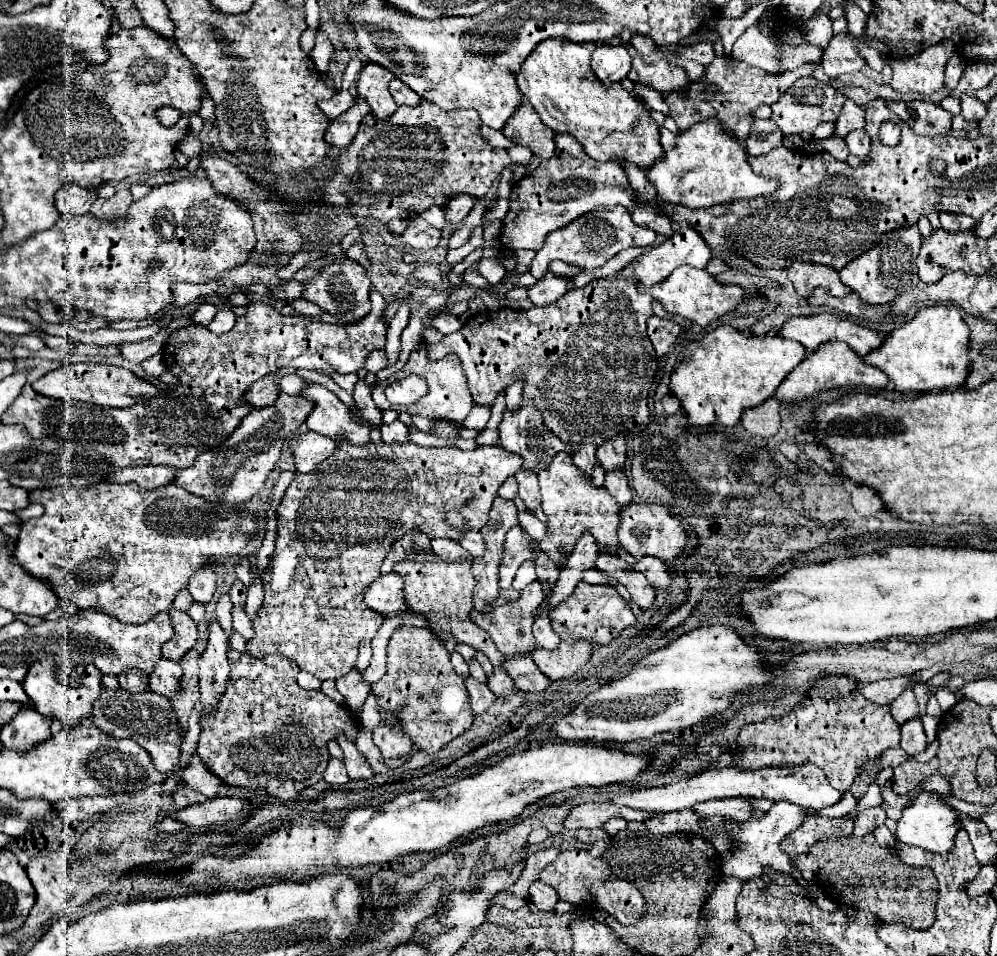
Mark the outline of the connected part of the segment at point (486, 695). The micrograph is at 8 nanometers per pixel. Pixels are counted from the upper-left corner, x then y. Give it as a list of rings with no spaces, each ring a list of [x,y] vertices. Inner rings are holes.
[[[472,675],[464,677],[464,685],[466,685],[468,693],[470,693],[470,705],[472,705],[472,711],[474,711],[476,715],[484,713],[484,711],[492,705],[492,701],[496,699],[494,693],[486,687],[486,683],[476,681]]]

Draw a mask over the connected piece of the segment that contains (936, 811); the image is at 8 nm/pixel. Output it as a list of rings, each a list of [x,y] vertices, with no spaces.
[[[920,793],[914,799],[914,803],[906,805],[904,811],[902,811],[902,817],[898,821],[898,831],[896,831],[898,833],[898,841],[910,843],[910,845],[918,845],[922,849],[936,851],[936,853],[946,853],[954,845],[954,835],[958,831],[956,821],[958,821],[958,817],[954,815],[952,807],[948,807],[940,799],[930,797],[928,793]]]

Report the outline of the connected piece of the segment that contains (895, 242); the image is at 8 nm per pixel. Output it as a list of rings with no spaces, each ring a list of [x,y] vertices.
[[[904,225],[904,229],[892,229],[892,233],[884,233],[880,245],[874,245],[872,251],[866,251],[860,257],[852,259],[844,269],[838,271],[838,275],[844,285],[848,285],[852,291],[860,295],[864,303],[890,303],[894,297],[918,285],[920,279],[916,273],[916,255],[920,251],[920,245],[922,235],[918,231],[918,225]]]

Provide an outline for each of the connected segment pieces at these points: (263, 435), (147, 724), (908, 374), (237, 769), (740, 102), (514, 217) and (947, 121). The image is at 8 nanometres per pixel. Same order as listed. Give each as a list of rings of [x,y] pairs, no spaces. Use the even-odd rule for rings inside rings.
[[[280,393],[274,405],[264,409],[252,409],[248,417],[240,421],[238,429],[232,431],[220,447],[200,453],[190,467],[176,471],[173,482],[184,487],[188,493],[200,495],[208,503],[246,503],[258,493],[268,473],[274,469],[286,437],[306,421],[310,411],[312,403],[308,399],[300,395]]]
[[[102,687],[102,693],[92,709],[92,723],[108,735],[128,737],[136,741],[140,747],[144,747],[150,753],[154,767],[158,771],[168,773],[178,763],[182,737],[180,737],[180,727],[176,723],[176,713],[166,697],[160,697],[150,689],[144,693],[130,693],[122,687],[118,689]]]
[[[932,305],[932,307],[920,307],[912,321],[900,325],[894,329],[884,341],[880,349],[874,349],[864,357],[866,363],[872,367],[882,369],[892,383],[896,383],[896,391],[946,391],[946,389],[958,389],[964,385],[968,377],[968,325],[964,323],[960,311],[952,305]]]
[[[232,649],[228,651],[228,661],[232,665],[232,675],[226,691],[220,697],[218,707],[212,713],[200,717],[202,733],[200,733],[198,757],[206,763],[206,767],[214,775],[218,775],[228,785],[264,789],[282,801],[294,799],[302,789],[312,787],[316,781],[322,779],[330,759],[326,743],[330,739],[336,739],[336,733],[342,731],[344,721],[346,721],[344,729],[350,731],[348,721],[352,717],[342,705],[334,703],[324,693],[302,689],[296,683],[296,675],[300,667],[294,661],[288,661],[276,653],[260,661]]]
[[[728,55],[724,57],[716,57],[708,67],[706,67],[706,77],[702,77],[700,81],[692,81],[688,85],[688,97],[676,97],[676,93],[668,93],[668,97],[664,97],[666,105],[670,107],[670,117],[676,121],[678,129],[680,131],[686,131],[690,125],[698,123],[698,121],[704,121],[704,119],[720,119],[722,125],[732,133],[736,135],[738,139],[746,141],[748,139],[748,133],[750,133],[750,127],[754,123],[754,111],[760,107],[760,105],[772,105],[778,101],[778,97],[788,91],[800,77],[806,77],[806,75],[812,75],[814,71],[814,63],[806,63],[798,69],[792,69],[792,71],[786,71],[782,75],[772,75],[768,71],[762,71],[762,69],[756,69],[756,67],[750,67],[742,61],[736,61]]]
[[[556,135],[556,149],[560,149],[554,157],[554,161],[540,161],[540,167],[526,175],[512,188],[510,197],[510,209],[502,221],[502,235],[500,235],[500,251],[520,251],[520,249],[534,249],[538,251],[544,245],[544,237],[564,227],[568,221],[574,221],[576,217],[594,211],[594,209],[614,209],[616,205],[624,205],[628,211],[632,211],[634,205],[634,193],[628,183],[628,177],[624,169],[616,161],[596,161],[584,153],[584,147],[572,137],[572,135]]]
[[[886,101],[888,109],[894,111],[902,121],[908,121],[918,135],[944,135],[952,127],[952,115],[932,101]]]

